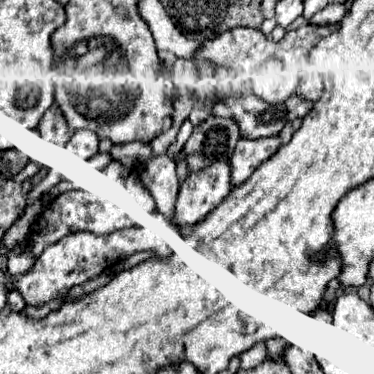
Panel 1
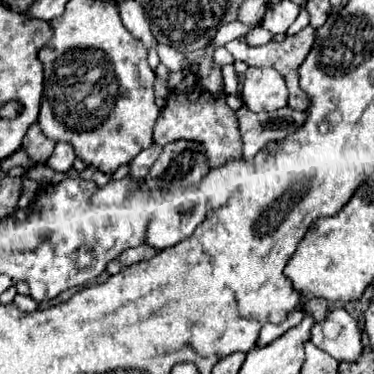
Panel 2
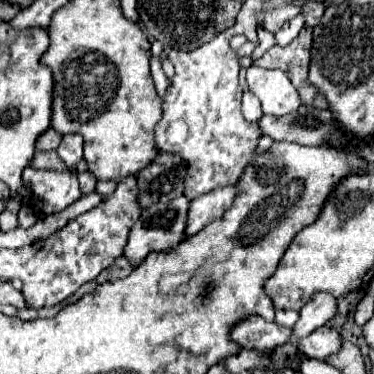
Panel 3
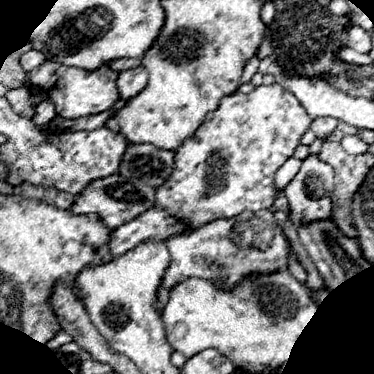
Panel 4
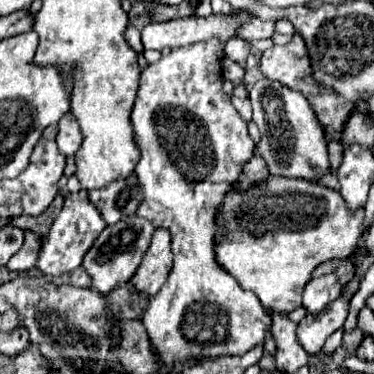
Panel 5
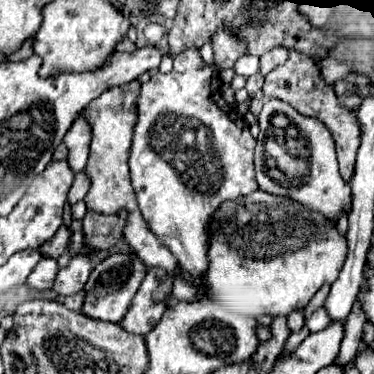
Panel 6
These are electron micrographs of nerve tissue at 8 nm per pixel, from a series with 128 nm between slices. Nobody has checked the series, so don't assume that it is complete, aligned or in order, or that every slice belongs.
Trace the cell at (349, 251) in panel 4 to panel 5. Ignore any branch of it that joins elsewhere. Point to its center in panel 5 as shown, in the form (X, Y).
(362, 129)

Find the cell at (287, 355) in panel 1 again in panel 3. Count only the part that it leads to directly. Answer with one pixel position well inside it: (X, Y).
(320, 372)

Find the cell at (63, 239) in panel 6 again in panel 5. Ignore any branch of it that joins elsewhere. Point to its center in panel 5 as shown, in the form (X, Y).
(40, 226)

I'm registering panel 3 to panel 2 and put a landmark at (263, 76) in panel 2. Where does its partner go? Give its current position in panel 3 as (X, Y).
(269, 75)

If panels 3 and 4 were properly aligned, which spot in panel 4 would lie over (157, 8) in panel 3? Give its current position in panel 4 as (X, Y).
(286, 38)

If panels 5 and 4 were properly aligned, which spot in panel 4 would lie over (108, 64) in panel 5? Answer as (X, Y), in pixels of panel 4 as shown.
(212, 55)

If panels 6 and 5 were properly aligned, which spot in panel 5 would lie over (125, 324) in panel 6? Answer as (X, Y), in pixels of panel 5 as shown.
(115, 306)

